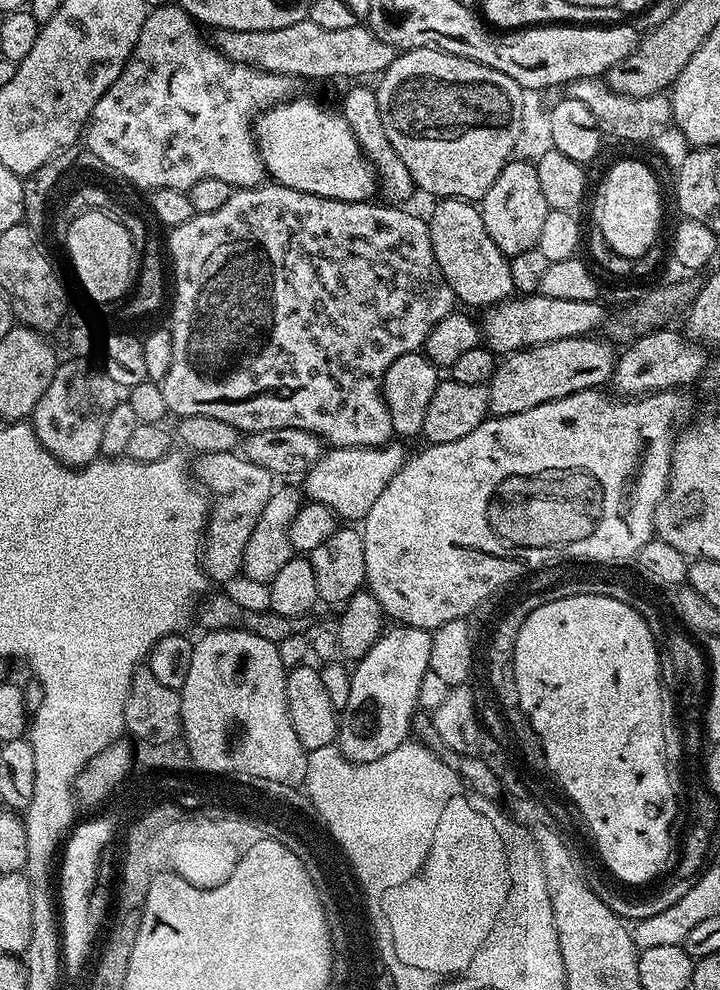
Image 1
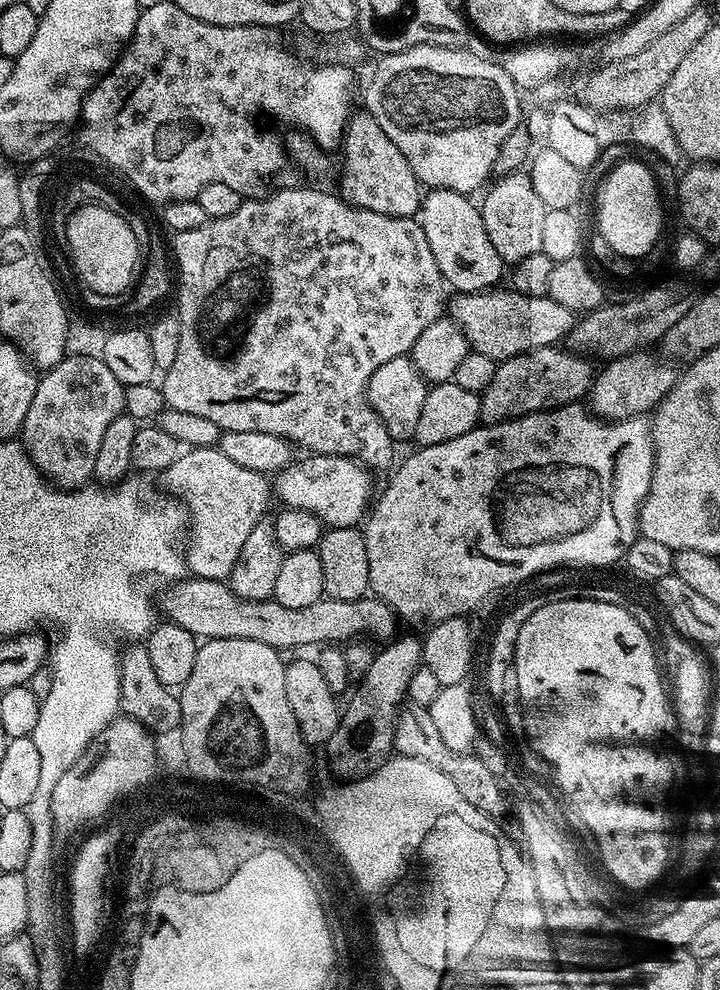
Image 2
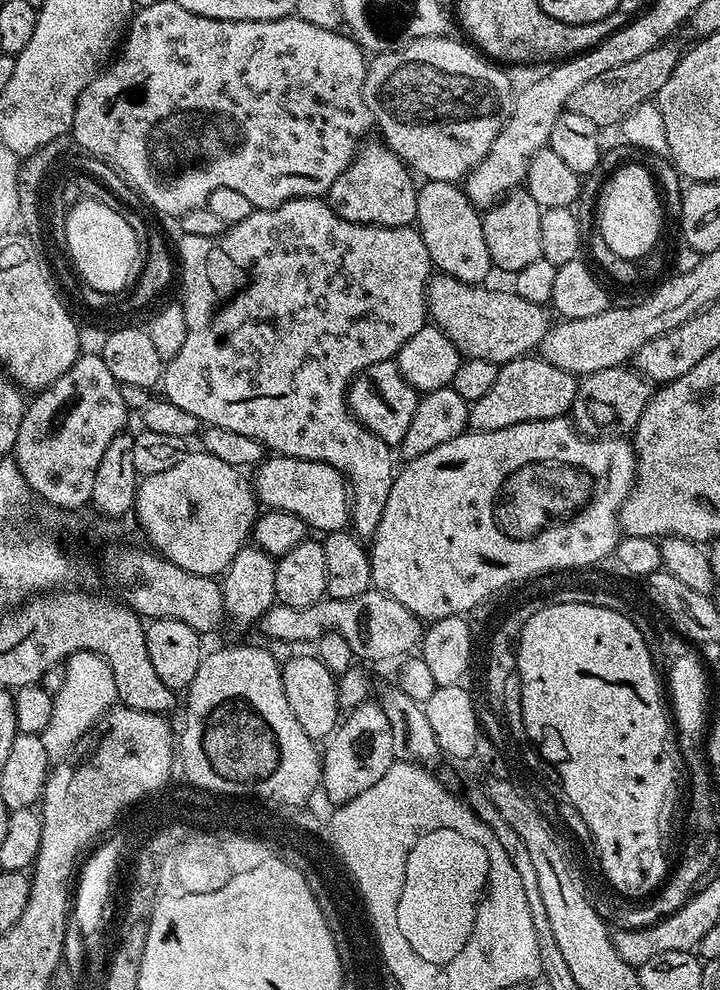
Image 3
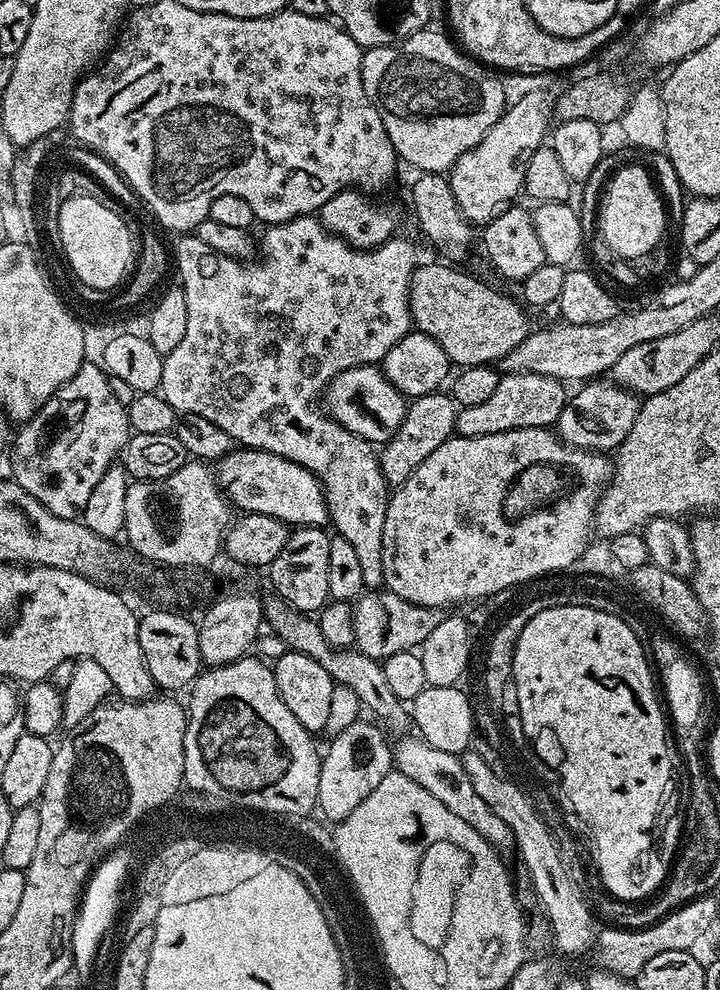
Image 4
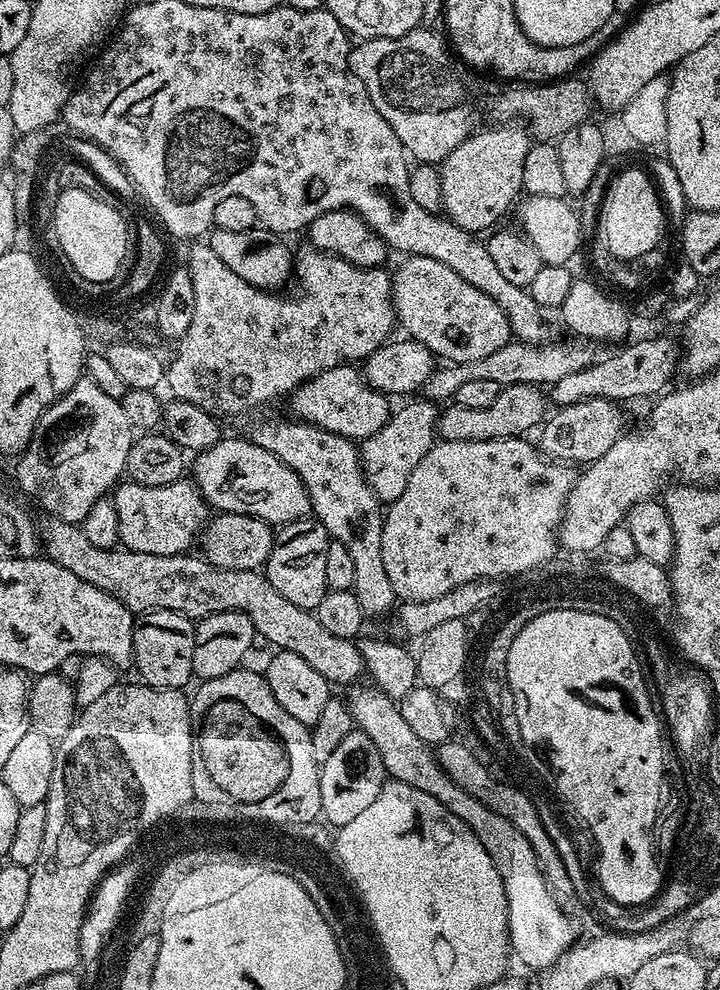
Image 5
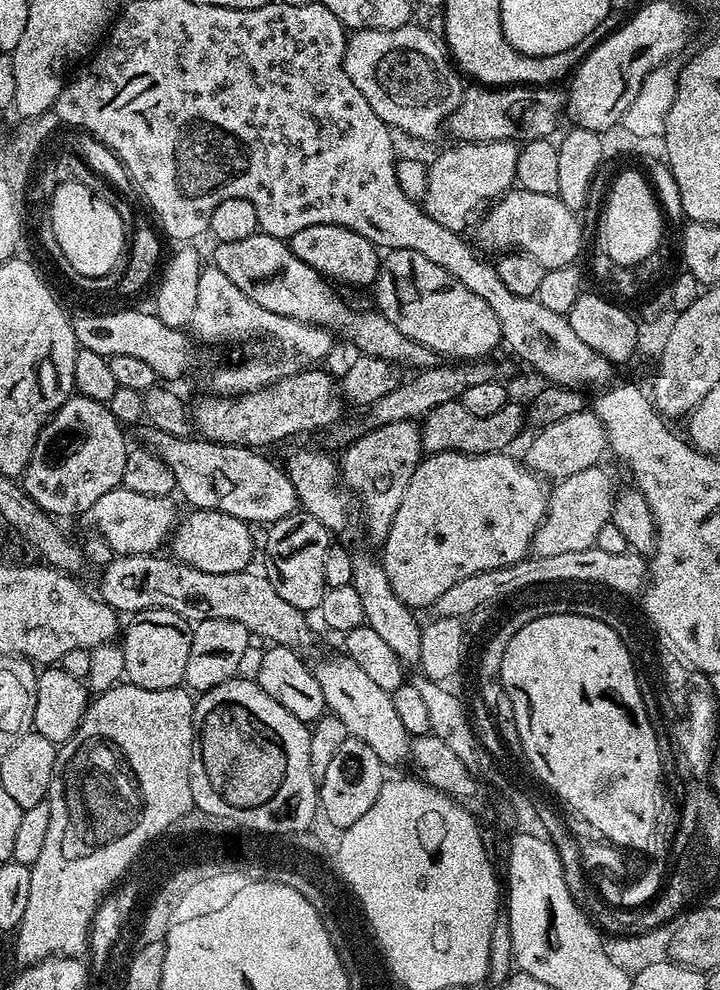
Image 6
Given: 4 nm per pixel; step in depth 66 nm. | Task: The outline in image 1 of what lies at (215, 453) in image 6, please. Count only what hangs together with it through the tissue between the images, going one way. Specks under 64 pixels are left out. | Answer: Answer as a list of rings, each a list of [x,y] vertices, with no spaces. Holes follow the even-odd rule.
[[[389,442],[383,444],[381,448],[333,448],[329,447],[324,455],[318,458],[318,462],[305,472],[302,477],[302,492],[305,497],[313,504],[330,506],[330,510],[336,512],[337,517],[344,522],[360,522],[366,514],[370,514],[370,506],[378,502],[382,490],[390,486],[390,478],[402,470],[406,459],[406,451],[400,442]]]

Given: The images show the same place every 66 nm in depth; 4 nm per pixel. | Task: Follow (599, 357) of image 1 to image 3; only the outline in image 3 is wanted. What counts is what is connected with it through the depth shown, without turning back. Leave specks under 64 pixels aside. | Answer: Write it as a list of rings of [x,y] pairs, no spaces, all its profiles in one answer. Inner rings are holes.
[[[536,354],[520,356],[501,364],[498,382],[494,382],[484,397],[471,401],[468,428],[474,432],[493,432],[522,422],[567,417],[572,411],[577,391],[578,380],[572,373],[560,370],[558,366],[550,366],[550,362]]]

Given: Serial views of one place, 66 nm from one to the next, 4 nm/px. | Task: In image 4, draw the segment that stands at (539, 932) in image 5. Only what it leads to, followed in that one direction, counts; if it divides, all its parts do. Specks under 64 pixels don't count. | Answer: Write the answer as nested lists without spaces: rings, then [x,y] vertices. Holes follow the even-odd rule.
[[[416,734],[405,735],[396,741],[392,748],[395,771],[401,772],[412,782],[418,782],[418,786],[434,794],[434,798],[438,798],[438,802],[442,802],[442,806],[446,806],[450,814],[458,814],[462,822],[474,826],[474,830],[478,830],[478,834],[482,834],[482,838],[486,838],[486,842],[490,842],[490,846],[497,852],[507,854],[516,848],[516,839],[510,826],[506,826],[506,822],[502,822],[502,818],[498,818],[498,814],[494,814],[494,810],[490,810],[490,806],[482,802],[482,797],[478,790],[474,790],[474,782],[470,774],[466,774],[464,763],[457,753],[438,750],[438,746],[430,746],[430,742],[420,739]]]

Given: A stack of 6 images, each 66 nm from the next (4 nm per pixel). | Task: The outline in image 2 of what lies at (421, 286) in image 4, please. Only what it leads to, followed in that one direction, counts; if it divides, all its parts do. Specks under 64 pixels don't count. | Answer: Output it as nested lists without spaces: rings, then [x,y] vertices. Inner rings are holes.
[[[504,286],[486,292],[456,292],[453,297],[447,301],[446,312],[468,339],[469,349],[497,362],[567,341],[578,321],[577,313],[566,310],[548,295],[527,296]]]

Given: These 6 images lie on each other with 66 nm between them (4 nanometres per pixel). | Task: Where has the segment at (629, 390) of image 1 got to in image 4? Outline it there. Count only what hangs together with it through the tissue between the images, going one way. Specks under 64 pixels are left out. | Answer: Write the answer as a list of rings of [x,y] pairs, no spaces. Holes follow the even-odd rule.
[[[588,382],[580,393],[569,395],[560,417],[556,419],[554,428],[561,440],[570,448],[583,448],[589,452],[601,454],[611,453],[630,434],[630,426],[634,426],[634,418],[638,418],[641,397],[635,392],[611,382]]]

